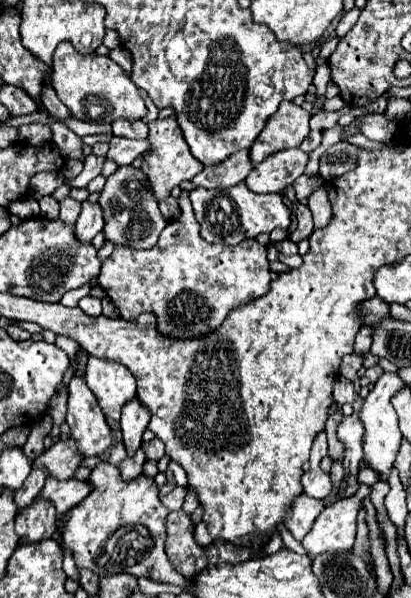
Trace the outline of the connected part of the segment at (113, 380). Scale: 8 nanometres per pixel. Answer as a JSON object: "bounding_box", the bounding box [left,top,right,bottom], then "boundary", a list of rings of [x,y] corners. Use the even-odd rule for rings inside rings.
{"bounding_box":[86,357,136,419],"boundary":[[[90,357],[86,363],[86,383],[94,391],[106,417],[120,419],[122,405],[136,397],[136,379],[120,363]]]}

